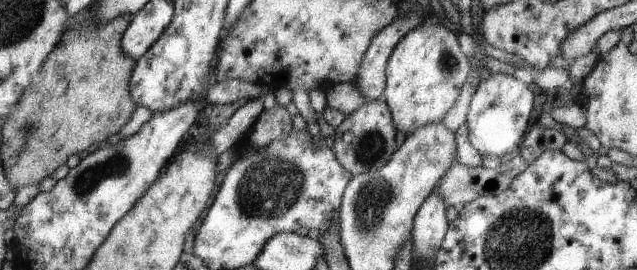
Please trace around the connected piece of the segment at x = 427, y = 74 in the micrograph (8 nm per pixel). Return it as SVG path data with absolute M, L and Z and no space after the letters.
M434 18L425 20L402 37L388 58L382 99L392 110L398 131L410 135L424 125L442 122L469 76L470 61L460 51L456 33Z

